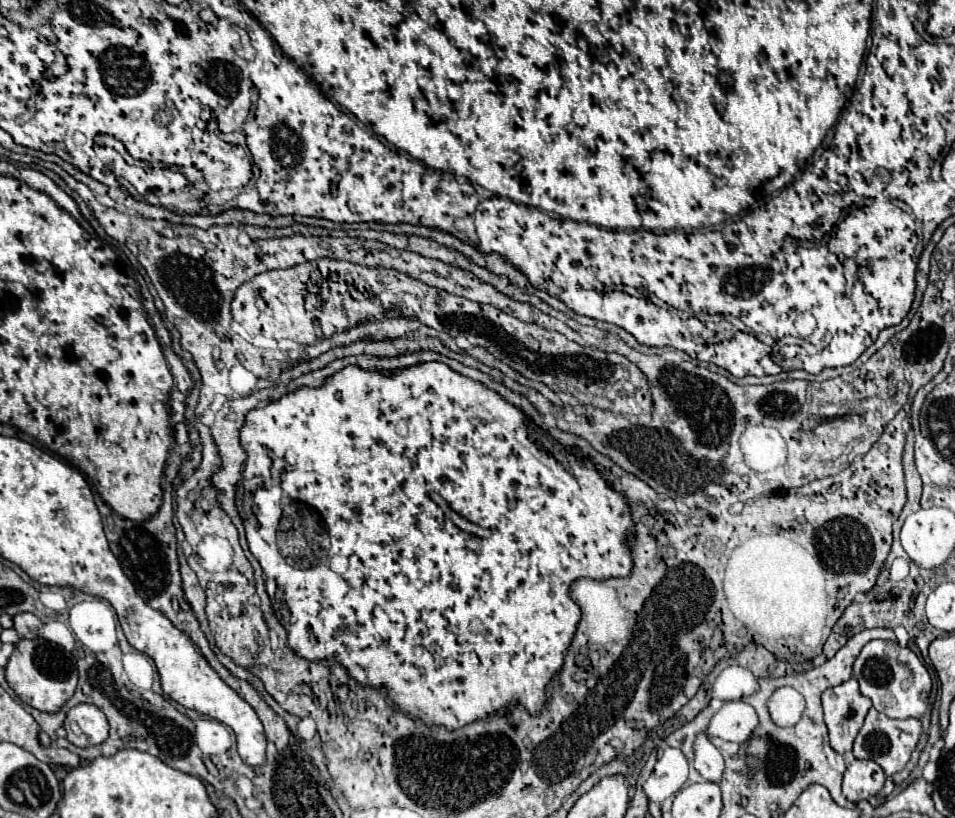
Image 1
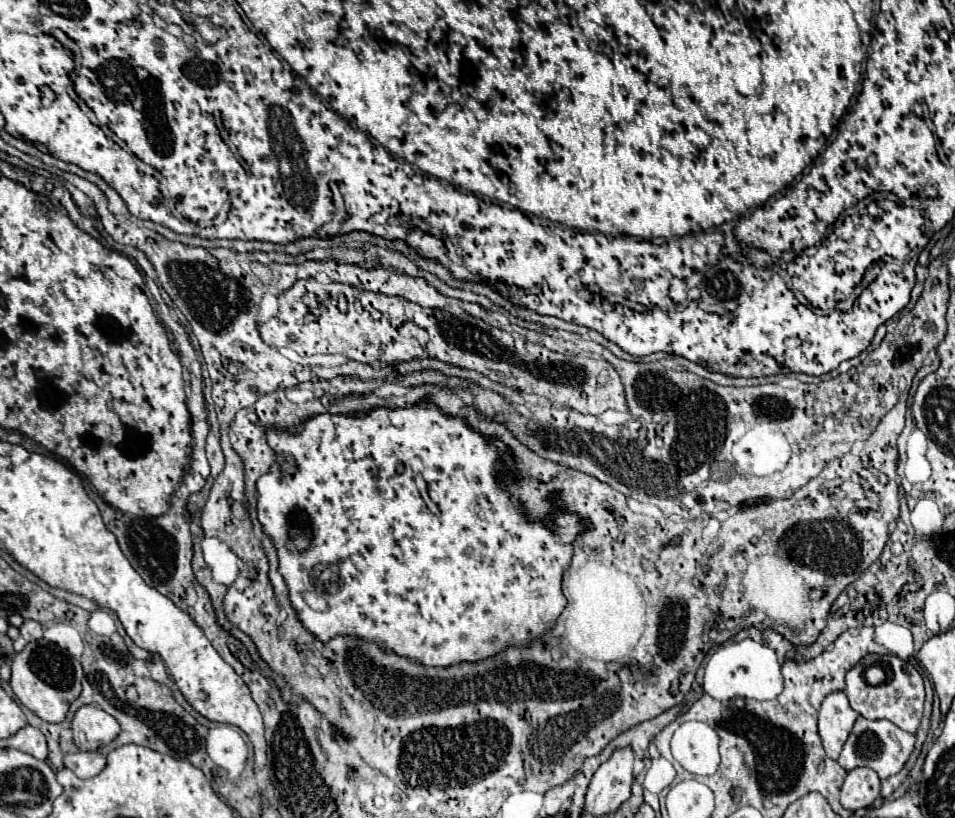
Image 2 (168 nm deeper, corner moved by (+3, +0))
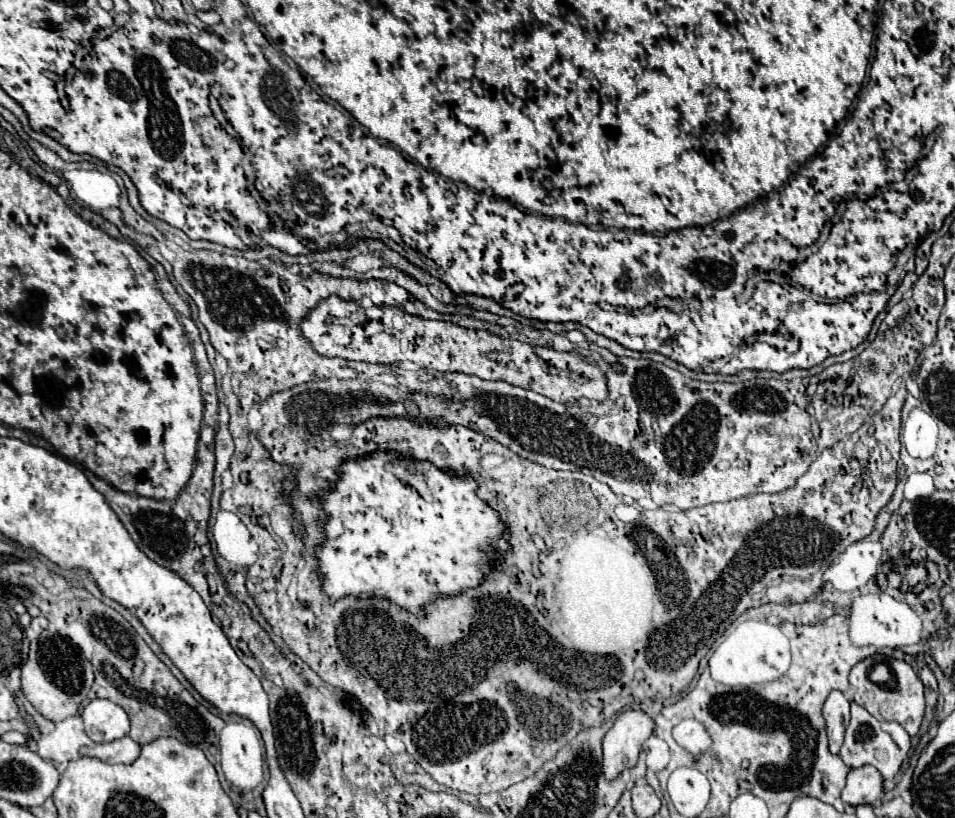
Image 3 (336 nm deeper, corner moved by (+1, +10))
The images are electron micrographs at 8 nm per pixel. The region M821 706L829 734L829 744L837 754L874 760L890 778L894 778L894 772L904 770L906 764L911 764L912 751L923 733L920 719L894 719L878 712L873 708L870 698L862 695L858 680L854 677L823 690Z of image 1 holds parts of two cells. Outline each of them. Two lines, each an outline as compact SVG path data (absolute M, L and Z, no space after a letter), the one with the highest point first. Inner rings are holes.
M851 677L823 690L821 706L830 746L837 754L852 756L854 739L873 708L872 701L862 695L858 680Z
M870 708L862 728L853 742L852 758L874 760L884 770L887 777L894 778L894 772L904 770L906 764L911 764L911 754L919 743L923 726L917 718L894 719Z

